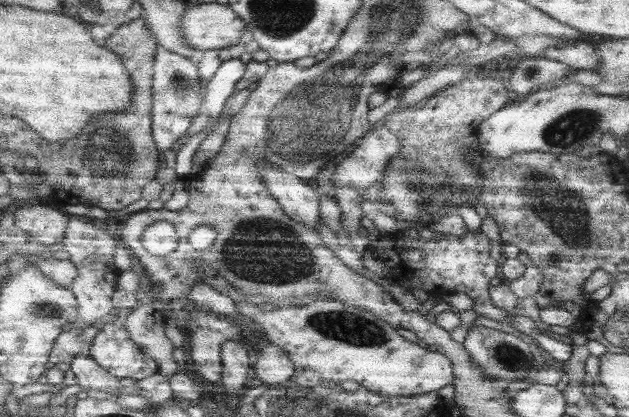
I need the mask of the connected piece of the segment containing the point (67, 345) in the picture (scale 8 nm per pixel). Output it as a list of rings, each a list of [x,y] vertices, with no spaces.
[[[73,325],[69,331],[63,332],[57,338],[57,344],[52,349],[49,362],[60,364],[60,362],[71,363],[77,356],[91,356],[93,340],[101,331],[99,325],[81,326]]]

